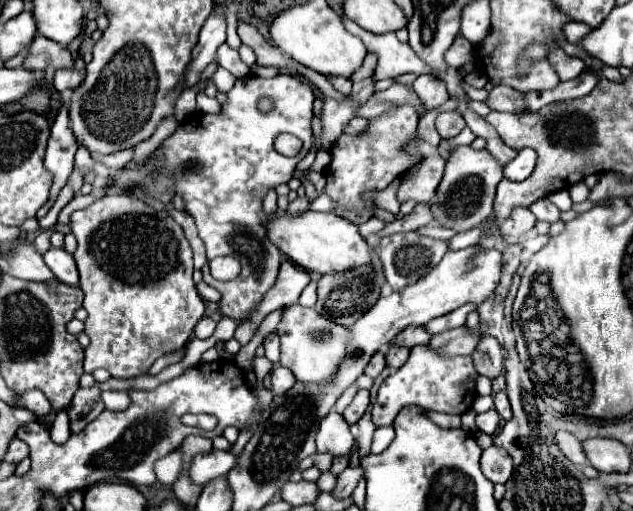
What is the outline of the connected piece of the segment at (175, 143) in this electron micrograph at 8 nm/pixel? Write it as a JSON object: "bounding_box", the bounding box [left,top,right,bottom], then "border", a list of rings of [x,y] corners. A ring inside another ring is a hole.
{"bounding_box":[116,74,314,324],"border":[[[278,74],[268,80],[260,78],[260,82],[257,82],[258,76],[246,76],[246,78],[253,82],[236,80],[234,88],[228,92],[228,104],[222,106],[220,114],[198,114],[196,112],[196,114],[188,116],[176,128],[176,132],[164,140],[164,144],[158,148],[158,152],[164,152],[164,162],[156,162],[152,156],[150,160],[146,160],[146,164],[140,170],[122,172],[116,180],[116,186],[120,188],[120,192],[124,192],[124,188],[130,188],[130,186],[134,190],[144,190],[150,194],[162,194],[164,190],[174,190],[176,194],[180,194],[184,198],[186,212],[190,216],[194,216],[194,220],[196,220],[198,236],[202,238],[202,242],[206,246],[208,260],[212,260],[216,256],[232,256],[242,264],[242,272],[234,280],[228,280],[228,282],[214,280],[210,276],[210,268],[202,266],[204,282],[220,292],[220,300],[218,300],[220,314],[236,320],[238,324],[242,324],[246,318],[250,318],[250,314],[262,302],[264,294],[276,284],[282,256],[280,256],[280,250],[274,244],[270,244],[266,238],[266,230],[264,230],[266,214],[262,212],[262,196],[266,194],[268,188],[286,184],[292,178],[296,164],[308,154],[308,150],[312,146],[310,122],[314,118],[314,112],[312,112],[314,92],[299,77],[292,76],[292,74]],[[260,96],[268,96],[274,100],[272,112],[262,114],[256,108],[256,102]],[[282,132],[290,132],[290,134],[298,136],[300,140],[304,140],[304,146],[296,158],[286,158],[274,150],[272,142]]]}

